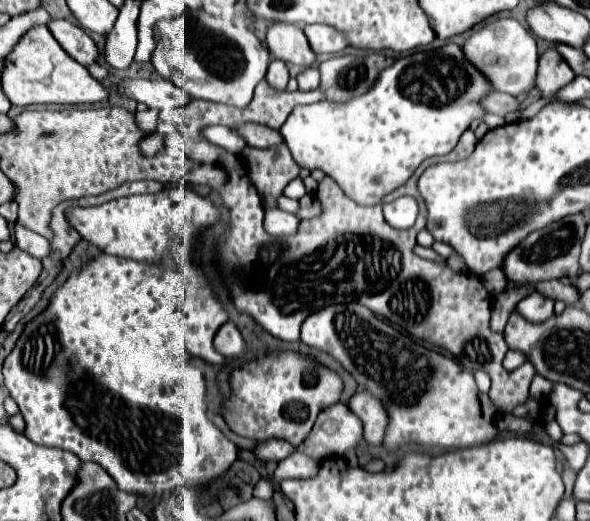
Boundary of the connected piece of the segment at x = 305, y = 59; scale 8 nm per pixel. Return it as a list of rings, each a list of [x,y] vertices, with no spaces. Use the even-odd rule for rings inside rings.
[[[273,23],[267,29],[267,49],[275,59],[293,63],[299,67],[311,67],[315,63],[315,53],[309,49],[307,39],[301,29],[287,23]]]

